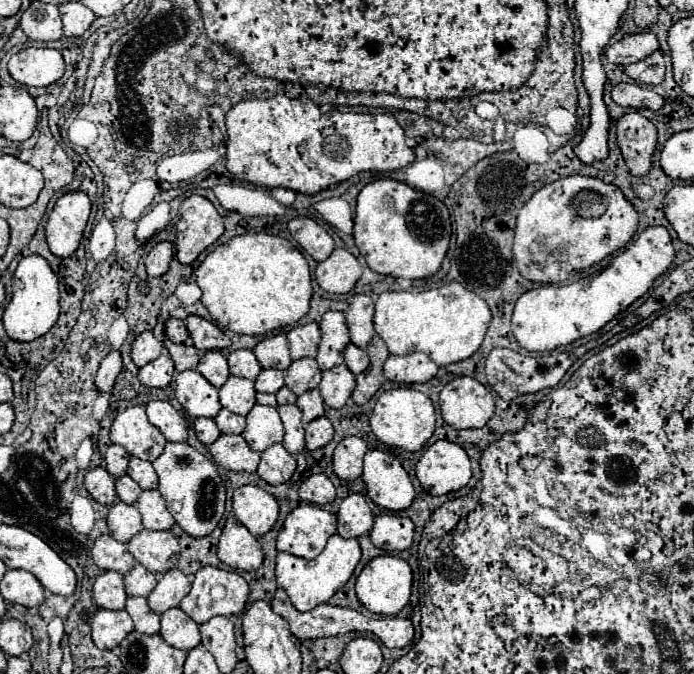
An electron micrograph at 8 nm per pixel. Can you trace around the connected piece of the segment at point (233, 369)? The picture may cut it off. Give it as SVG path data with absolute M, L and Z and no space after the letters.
M238 349L238 351L232 351L228 355L228 367L230 367L230 373L236 375L236 377L246 377L246 379L256 379L258 373L262 371L254 351L250 349Z

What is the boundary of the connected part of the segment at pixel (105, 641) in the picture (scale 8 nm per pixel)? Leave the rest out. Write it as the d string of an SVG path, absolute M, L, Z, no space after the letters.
M98 609L92 623L92 641L98 649L114 649L130 631L134 631L132 617L126 611Z

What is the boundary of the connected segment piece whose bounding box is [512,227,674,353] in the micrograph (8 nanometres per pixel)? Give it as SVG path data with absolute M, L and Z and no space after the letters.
M648 227L632 241L632 245L628 245L624 251L620 251L612 259L610 267L604 269L600 275L586 277L586 279L580 279L570 285L540 285L532 291L522 293L518 297L514 313L512 313L512 333L514 333L516 341L520 343L520 347L524 347L526 351L532 351L532 353L552 351L552 349L556 349L560 345L568 345L584 335L596 333L608 321L612 321L620 311L624 311L628 305L632 305L636 299L640 299L652 287L654 279L672 265L672 261L674 261L674 249L672 249L670 233L666 231L666 227Z

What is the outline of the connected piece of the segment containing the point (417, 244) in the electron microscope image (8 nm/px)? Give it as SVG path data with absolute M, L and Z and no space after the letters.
M378 179L368 183L358 195L354 241L372 271L396 279L424 279L434 275L446 257L450 215L446 205L430 193L394 179Z

